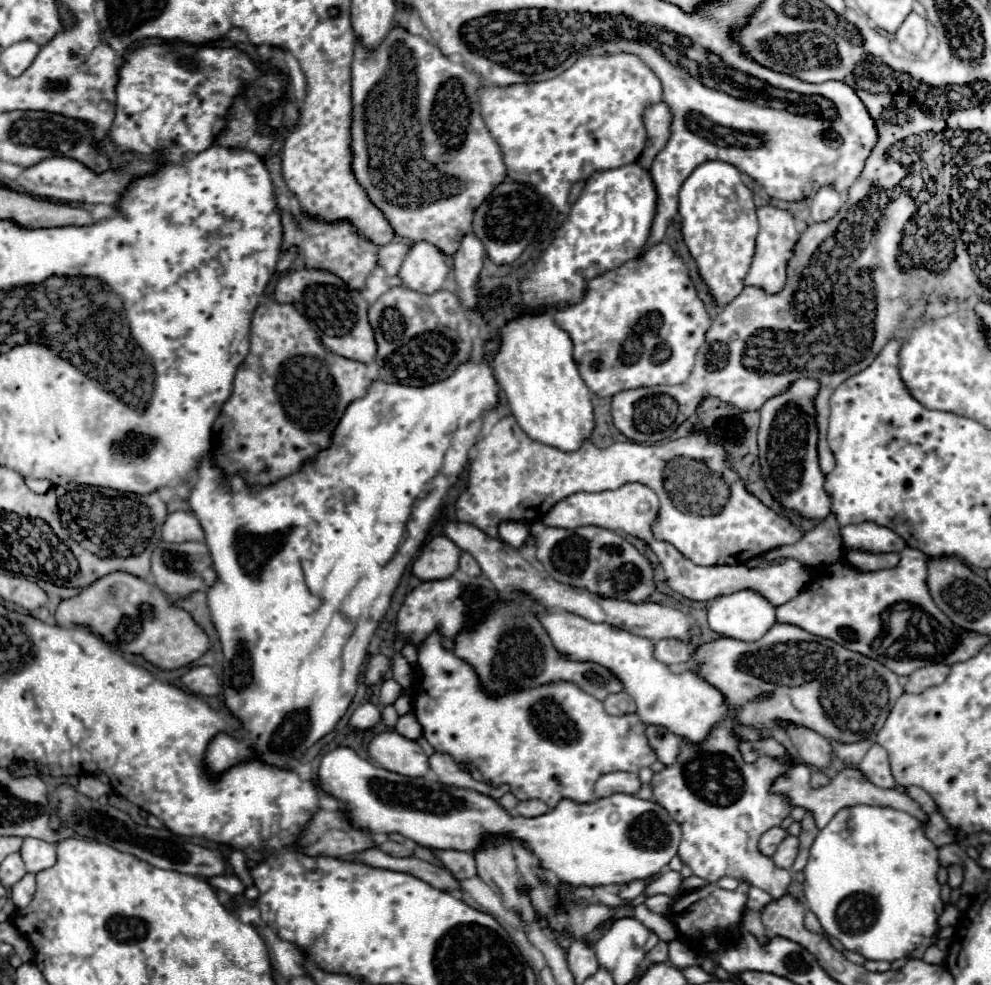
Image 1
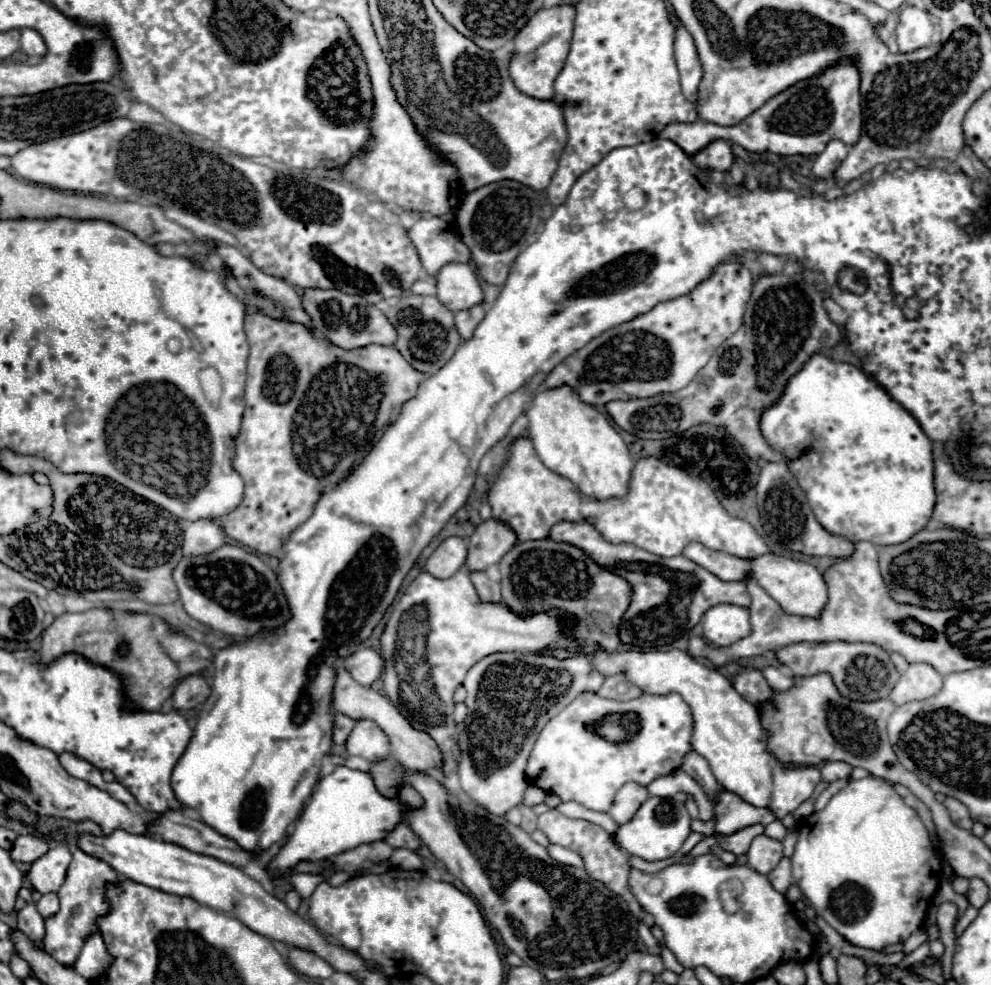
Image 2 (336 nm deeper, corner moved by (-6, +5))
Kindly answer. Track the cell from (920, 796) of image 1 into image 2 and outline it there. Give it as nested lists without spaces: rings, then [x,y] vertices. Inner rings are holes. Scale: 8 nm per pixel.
[[[946,797],[944,807],[948,809],[948,813],[950,813],[952,821],[954,821],[958,827],[962,827],[962,829],[972,829],[974,821],[970,819],[970,813],[968,813],[968,809],[966,809],[966,805],[964,805],[964,803],[956,801],[954,797]]]

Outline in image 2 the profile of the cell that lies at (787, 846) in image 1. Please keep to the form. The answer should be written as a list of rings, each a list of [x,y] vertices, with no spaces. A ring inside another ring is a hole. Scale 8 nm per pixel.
[[[760,835],[752,841],[746,857],[748,857],[748,865],[754,871],[768,875],[782,859],[782,843],[766,835]]]

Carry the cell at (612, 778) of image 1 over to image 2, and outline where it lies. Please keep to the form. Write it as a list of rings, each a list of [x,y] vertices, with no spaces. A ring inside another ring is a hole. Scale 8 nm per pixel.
[[[624,783],[620,787],[620,791],[616,793],[614,797],[614,803],[608,811],[608,815],[618,823],[622,825],[624,821],[630,821],[632,819],[632,813],[636,813],[636,809],[650,797],[648,789],[644,785],[638,785],[638,783]]]

